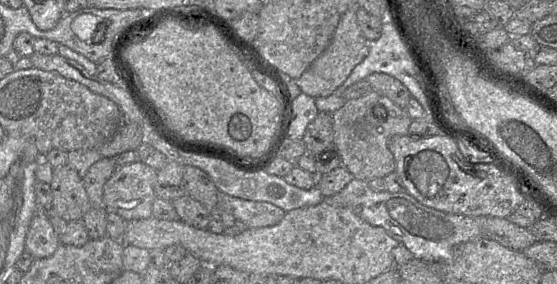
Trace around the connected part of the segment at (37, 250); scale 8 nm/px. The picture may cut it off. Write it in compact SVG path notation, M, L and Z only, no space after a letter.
M39 208L29 225L25 238L25 250L35 259L42 259L51 256L59 244L59 237L47 219L44 209Z

